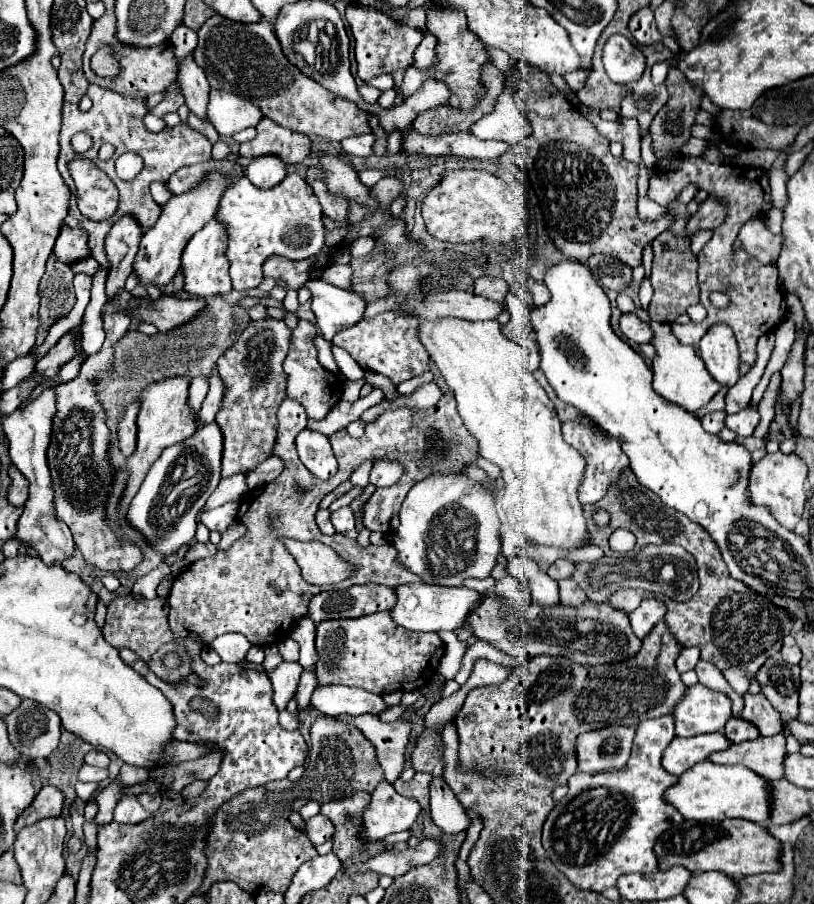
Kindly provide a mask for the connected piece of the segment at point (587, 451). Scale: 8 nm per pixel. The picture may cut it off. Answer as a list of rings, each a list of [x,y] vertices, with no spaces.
[[[565,422],[563,424],[563,440],[573,446],[575,450],[581,452],[581,456],[587,460],[587,468],[585,468],[585,482],[579,488],[579,498],[583,504],[597,504],[605,492],[609,492],[609,488],[613,486],[613,482],[617,482],[617,476],[621,476],[621,472],[625,468],[629,468],[629,458],[625,456],[625,452],[621,450],[621,444],[613,438],[609,440],[601,440],[601,436],[597,436],[587,424],[577,424],[577,422]]]

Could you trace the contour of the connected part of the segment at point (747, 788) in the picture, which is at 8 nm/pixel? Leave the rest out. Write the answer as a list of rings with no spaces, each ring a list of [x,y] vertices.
[[[709,760],[695,764],[683,772],[673,788],[665,792],[665,800],[673,804],[685,820],[725,820],[745,818],[761,826],[769,824],[769,780],[757,776],[745,766],[713,764]]]

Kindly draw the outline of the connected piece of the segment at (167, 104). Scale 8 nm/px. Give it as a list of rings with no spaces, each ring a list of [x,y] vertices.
[[[177,82],[175,84],[171,84],[165,92],[165,98],[157,104],[157,108],[153,108],[153,114],[155,116],[163,116],[163,114],[169,114],[169,112],[177,112],[177,108],[181,106],[181,104],[185,104],[185,98],[177,92]]]

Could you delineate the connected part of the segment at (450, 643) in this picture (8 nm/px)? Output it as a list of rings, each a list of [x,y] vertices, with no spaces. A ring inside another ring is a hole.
[[[439,632],[439,636],[445,642],[445,654],[441,658],[441,664],[439,664],[437,672],[441,676],[445,676],[447,680],[451,680],[461,668],[463,654],[467,652],[467,642],[461,642],[455,632]]]

